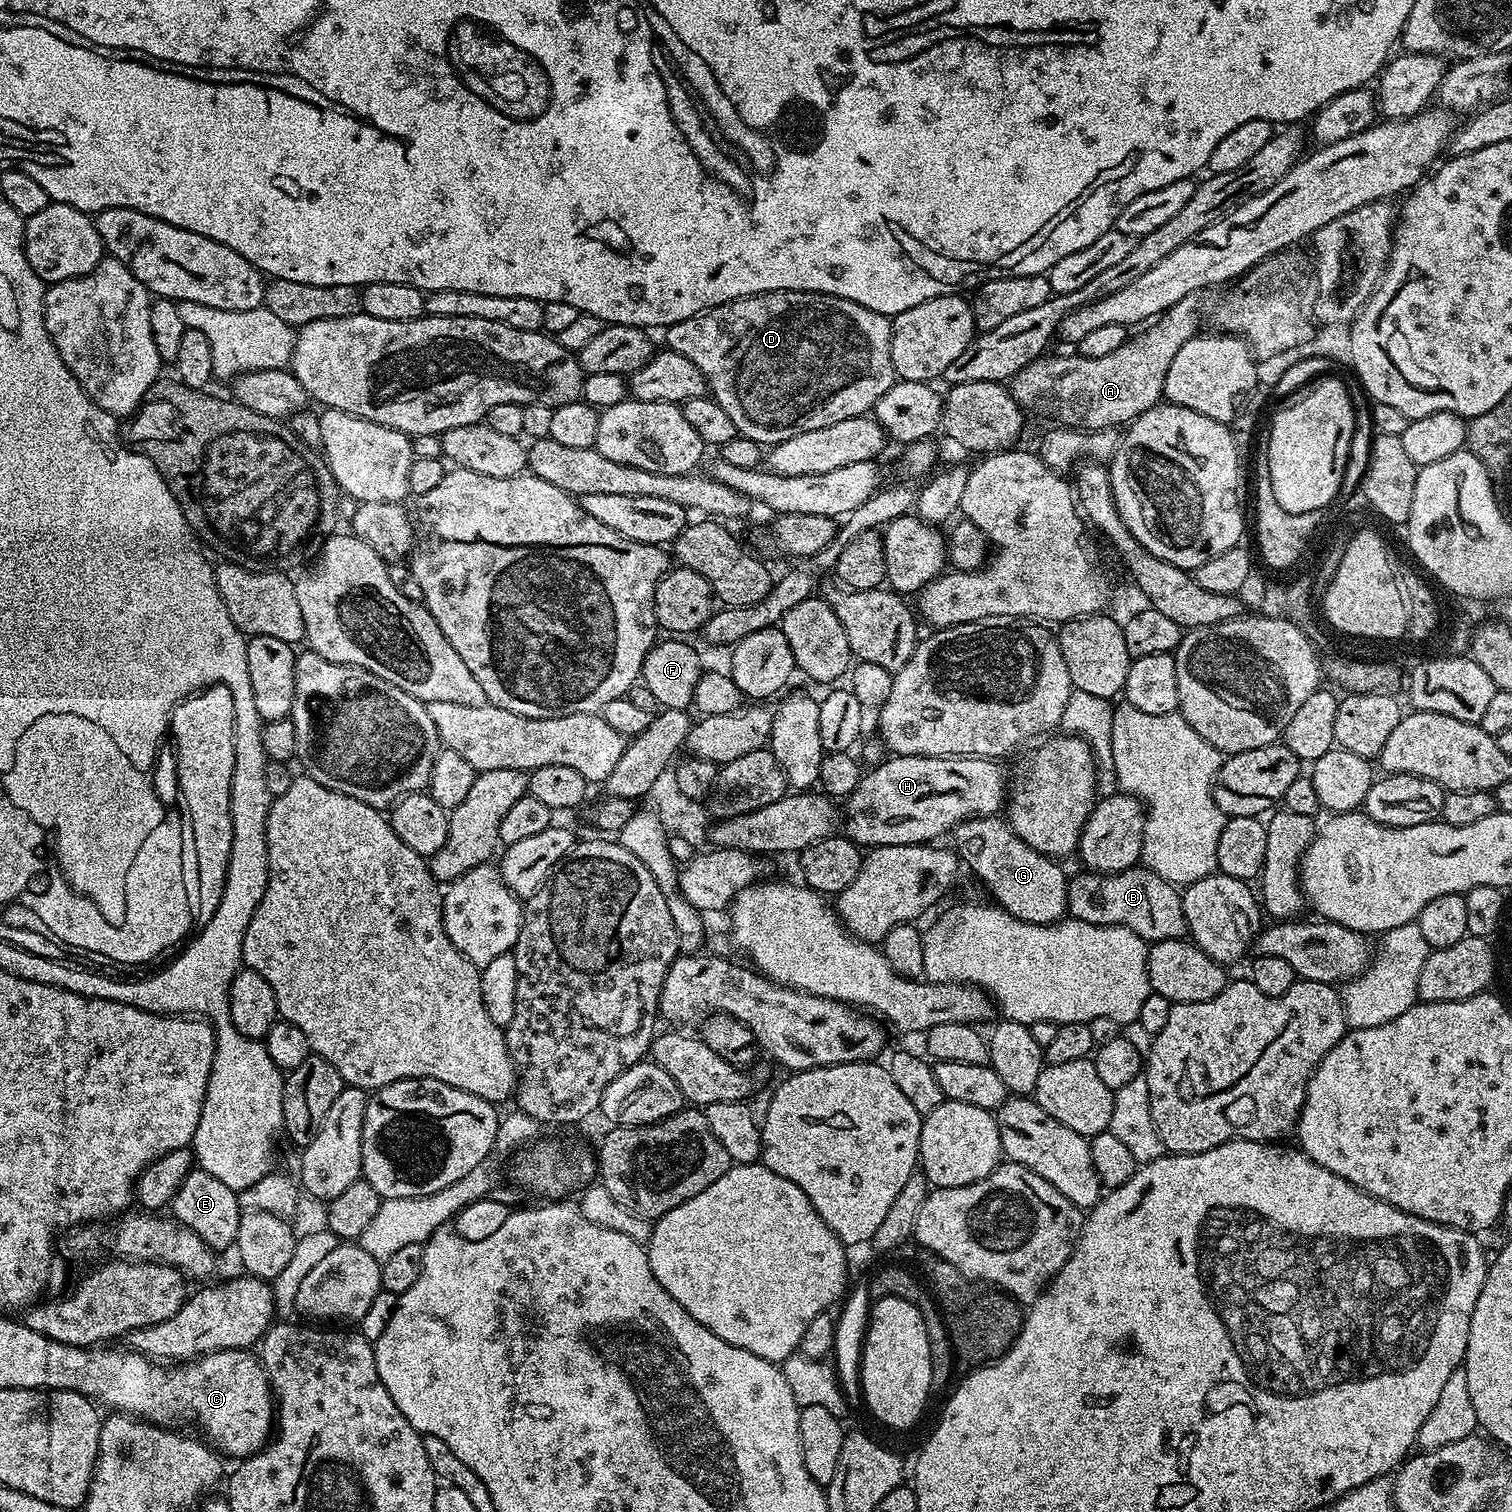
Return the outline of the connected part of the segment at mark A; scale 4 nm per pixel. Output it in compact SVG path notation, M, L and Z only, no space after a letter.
M1207 291L1186 294L1174 306L1170 306L1155 322L1149 323L1143 330L1133 335L1114 354L1105 354L1103 358L1086 358L1079 354L1073 356L1052 356L1045 354L1039 360L1030 362L1010 381L1012 397L1020 403L1021 408L1031 410L1035 404L1043 400L1052 400L1052 412L1057 416L1061 425L1070 428L1082 428L1086 432L1093 432L1102 428L1119 429L1132 423L1136 417L1146 410L1161 403L1166 382L1166 370L1170 370L1170 362L1174 362L1174 354L1186 346L1186 342L1201 329L1200 319L1208 312L1212 300Z

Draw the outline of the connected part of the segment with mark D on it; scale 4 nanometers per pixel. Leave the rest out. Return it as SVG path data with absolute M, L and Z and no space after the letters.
M760 292L756 296L744 296L741 300L719 304L717 308L708 308L682 322L668 325L666 329L667 347L682 354L682 358L690 358L690 362L694 362L698 370L702 370L712 399L718 402L718 406L722 406L722 410L726 410L726 414L730 414L730 422L734 422L737 433L758 442L761 446L775 446L798 434L806 434L806 430L822 430L822 426L834 426L834 422L842 422L842 418L871 413L878 398L882 398L882 394L886 394L886 390L890 390L890 386L898 379L894 364L890 362L891 333L892 322L889 317L874 310L866 310L866 306L858 306L858 302L850 302L846 298L821 292Z

